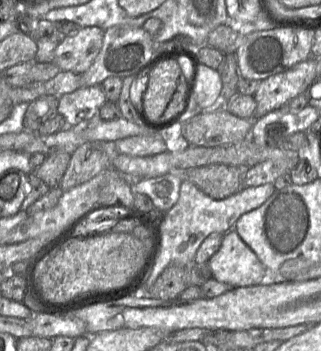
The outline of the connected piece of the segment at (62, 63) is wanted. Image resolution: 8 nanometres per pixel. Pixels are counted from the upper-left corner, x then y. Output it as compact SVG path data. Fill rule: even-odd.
M81 27L73 35L61 37L53 62L61 71L84 73L98 56L104 34L99 27Z

